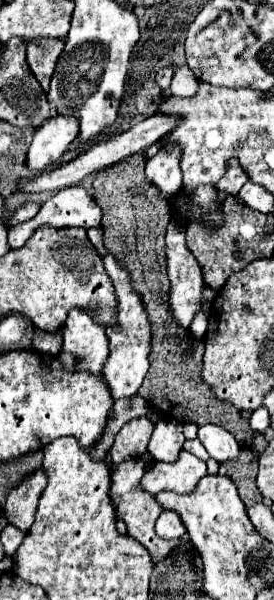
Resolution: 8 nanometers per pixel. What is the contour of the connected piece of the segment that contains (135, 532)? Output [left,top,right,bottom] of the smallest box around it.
[111,457,179,563]

